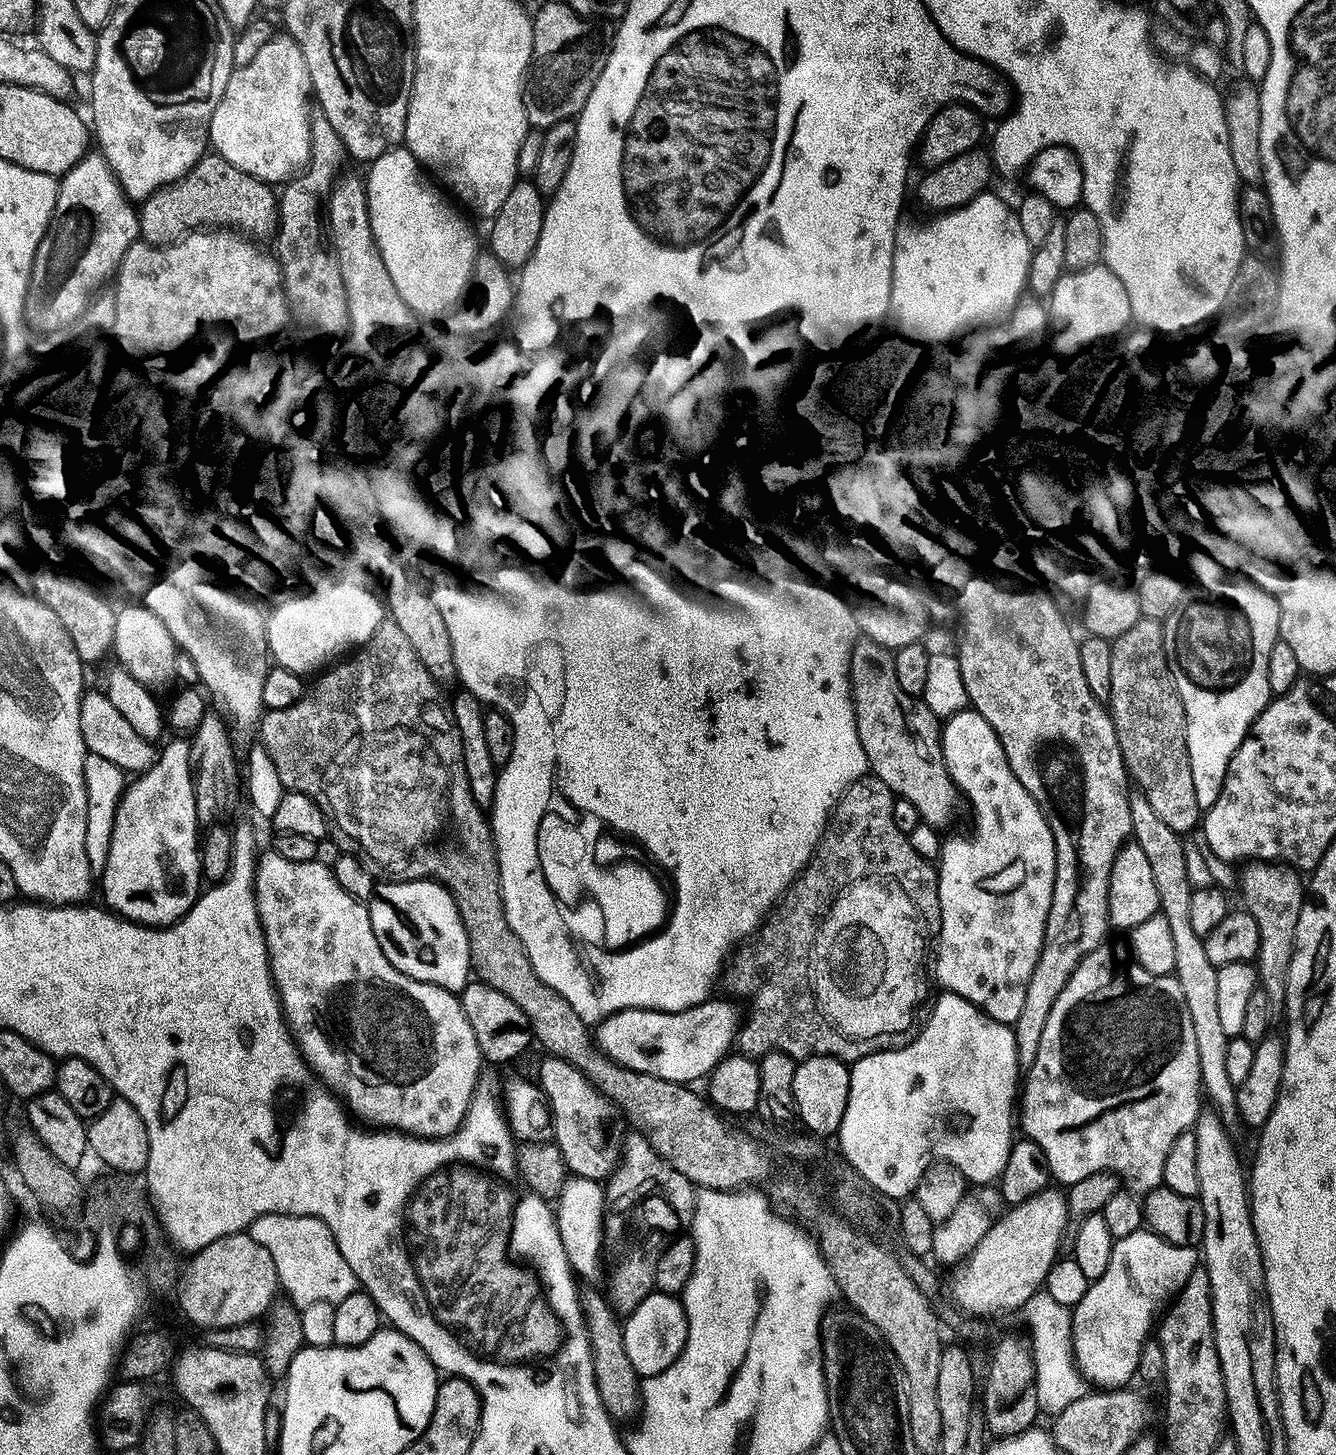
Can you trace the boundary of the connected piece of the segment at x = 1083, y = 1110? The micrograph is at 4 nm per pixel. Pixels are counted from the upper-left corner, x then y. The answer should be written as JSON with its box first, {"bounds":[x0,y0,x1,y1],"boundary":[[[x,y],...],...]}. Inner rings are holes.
{"bounds":[1018,946,1202,1194],"boundary":[[[1108,946],[1098,947],[1082,957],[1076,969],[1072,971],[1071,978],[1066,982],[1062,994],[1058,994],[1050,1010],[1050,1018],[1046,1018],[1046,1026],[1042,1026],[1042,1042],[1038,1042],[1038,1054],[1022,1080],[1022,1091],[1018,1096],[1019,1127],[1021,1124],[1024,1127],[1023,1135],[1042,1148],[1046,1162],[1049,1163],[1051,1179],[1055,1183],[1060,1183],[1060,1186],[1082,1182],[1082,1178],[1090,1178],[1090,1174],[1115,1172],[1123,1187],[1133,1194],[1143,1194],[1161,1187],[1164,1182],[1162,1166],[1166,1166],[1166,1154],[1170,1154],[1174,1138],[1189,1131],[1202,1111],[1198,1042],[1194,1038],[1194,1022],[1190,1022],[1190,1010],[1180,989],[1180,981],[1175,975],[1155,976],[1150,974],[1150,970],[1142,970],[1142,966],[1125,960],[1116,960],[1115,954]]]}

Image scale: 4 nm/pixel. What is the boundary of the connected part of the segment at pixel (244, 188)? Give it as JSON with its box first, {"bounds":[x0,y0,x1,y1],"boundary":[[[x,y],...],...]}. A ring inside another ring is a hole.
{"bounds":[139,154,278,246],"boundary":[[[206,154],[192,167],[181,180],[168,184],[139,205],[140,236],[149,244],[163,246],[169,242],[176,242],[185,235],[186,230],[200,230],[205,226],[227,226],[232,230],[248,230],[256,228],[260,220],[267,216],[275,217],[278,212],[278,196],[273,185],[254,178],[238,166],[226,162],[219,154]]]}

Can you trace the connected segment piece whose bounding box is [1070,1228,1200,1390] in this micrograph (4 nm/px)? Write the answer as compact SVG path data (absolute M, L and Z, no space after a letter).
M1141 1228L1132 1234L1128 1234L1122 1238L1117 1239L1112 1246L1110 1256L1110 1266L1106 1266L1106 1271L1101 1278L1091 1281L1086 1294L1083 1295L1082 1300L1076 1304L1075 1308L1070 1314L1070 1343L1073 1350L1073 1361L1077 1367L1077 1371L1087 1381L1089 1385L1100 1390L1111 1390L1113 1388L1121 1388L1129 1385L1130 1378L1134 1378L1137 1373L1136 1368L1139 1362L1139 1354L1141 1348L1149 1337L1149 1330L1154 1318L1154 1314L1162 1299L1169 1301L1181 1288L1184 1287L1185 1282L1190 1278L1190 1274L1197 1271L1200 1262L1200 1252L1197 1247L1182 1247L1174 1246L1172 1243L1166 1242L1164 1239L1158 1238L1147 1228Z

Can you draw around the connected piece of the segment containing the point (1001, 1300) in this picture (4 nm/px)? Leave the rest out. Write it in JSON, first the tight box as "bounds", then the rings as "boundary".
{"bounds":[951,1190,1070,1318],"boundary":[[[1045,1190],[1021,1204],[1013,1204],[1000,1217],[993,1219],[985,1237],[978,1242],[972,1253],[963,1261],[964,1273],[952,1280],[951,1303],[969,1317],[991,1318],[995,1312],[1012,1312],[1021,1309],[1025,1302],[1044,1287],[1046,1274],[1056,1263],[1060,1252],[1060,1239],[1064,1227],[1070,1223],[1068,1201],[1065,1193]]]}

